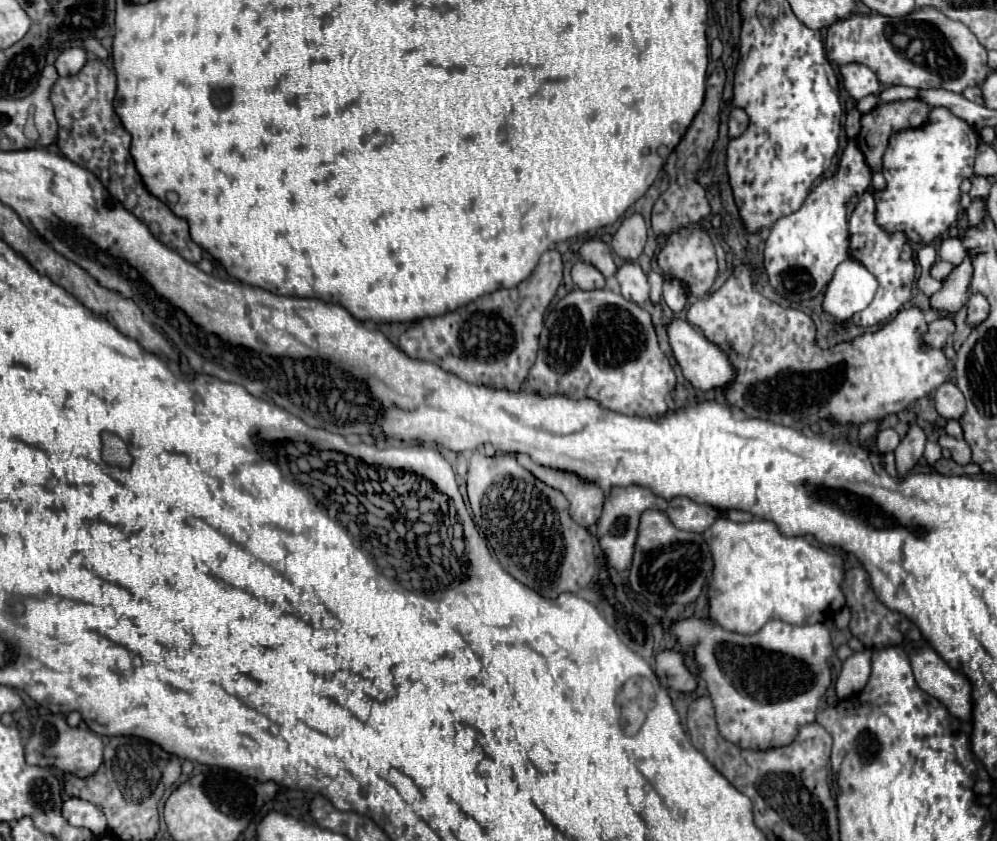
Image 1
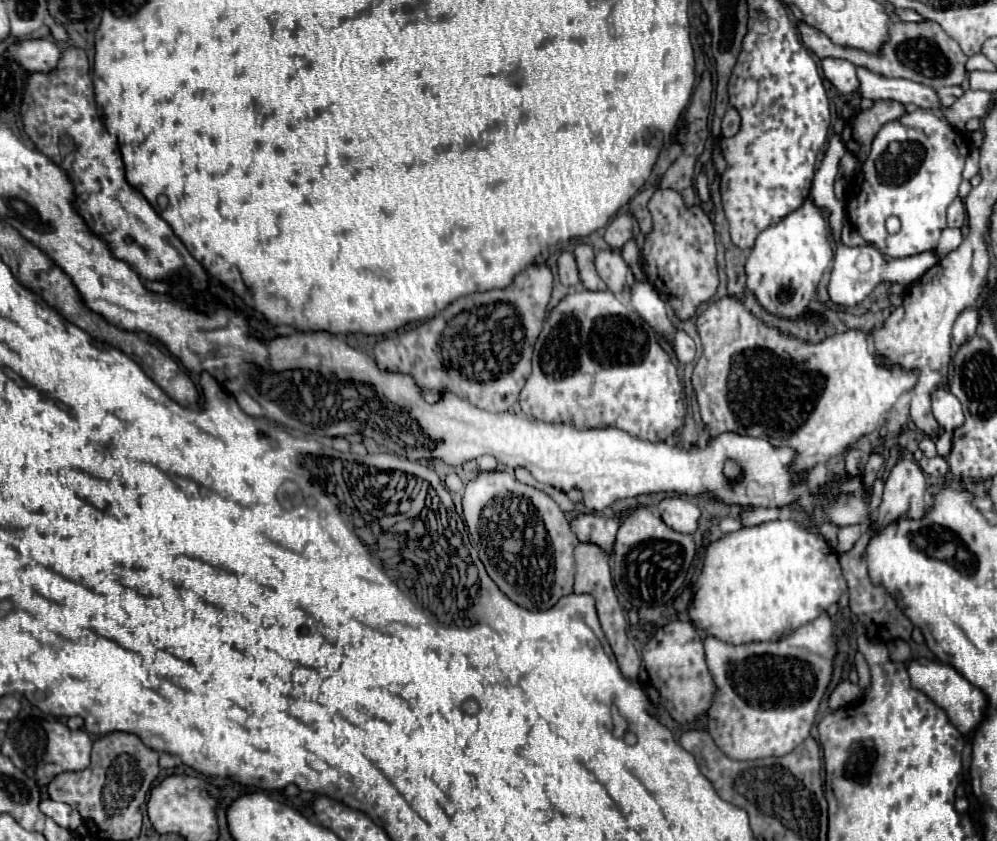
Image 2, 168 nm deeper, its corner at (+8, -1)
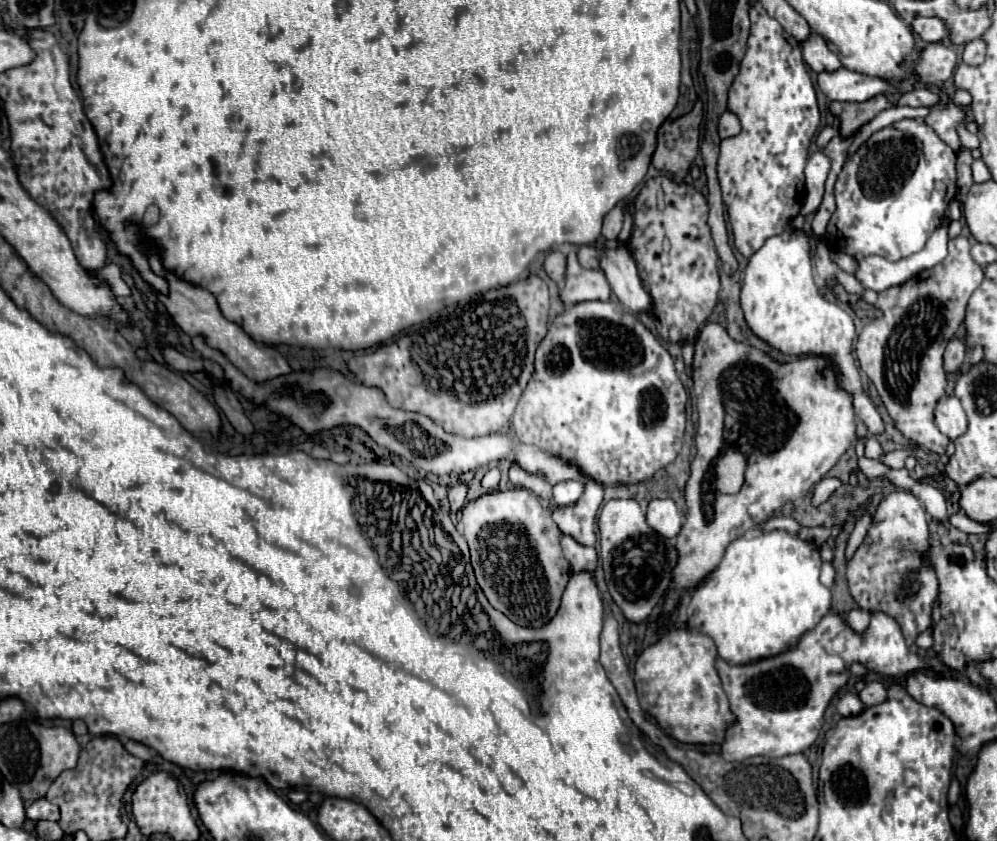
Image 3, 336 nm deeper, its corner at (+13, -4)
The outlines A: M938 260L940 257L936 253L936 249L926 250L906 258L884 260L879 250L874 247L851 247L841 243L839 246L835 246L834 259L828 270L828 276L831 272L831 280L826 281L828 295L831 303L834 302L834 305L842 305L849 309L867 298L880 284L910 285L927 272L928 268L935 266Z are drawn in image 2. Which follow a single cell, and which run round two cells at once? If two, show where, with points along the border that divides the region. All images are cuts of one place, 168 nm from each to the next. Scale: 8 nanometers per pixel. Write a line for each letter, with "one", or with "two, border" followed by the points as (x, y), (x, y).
A: one

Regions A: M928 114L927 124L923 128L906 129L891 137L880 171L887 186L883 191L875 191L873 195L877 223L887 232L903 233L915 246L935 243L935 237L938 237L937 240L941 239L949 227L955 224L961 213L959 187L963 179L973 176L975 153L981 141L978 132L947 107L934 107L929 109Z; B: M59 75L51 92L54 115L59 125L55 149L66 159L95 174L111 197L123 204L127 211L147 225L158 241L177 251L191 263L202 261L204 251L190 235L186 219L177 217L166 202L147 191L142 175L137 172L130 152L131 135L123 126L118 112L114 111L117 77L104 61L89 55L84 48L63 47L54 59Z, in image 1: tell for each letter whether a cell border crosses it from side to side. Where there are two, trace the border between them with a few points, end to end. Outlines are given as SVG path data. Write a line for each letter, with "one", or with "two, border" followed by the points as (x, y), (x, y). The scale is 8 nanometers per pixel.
A: one
B: two, border (89, 55), (80, 70), (69, 76), (59, 77)

